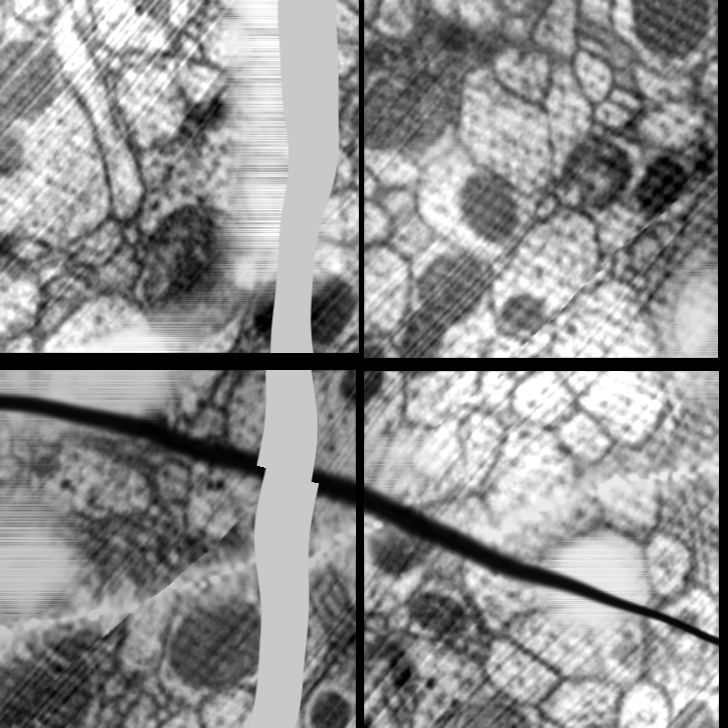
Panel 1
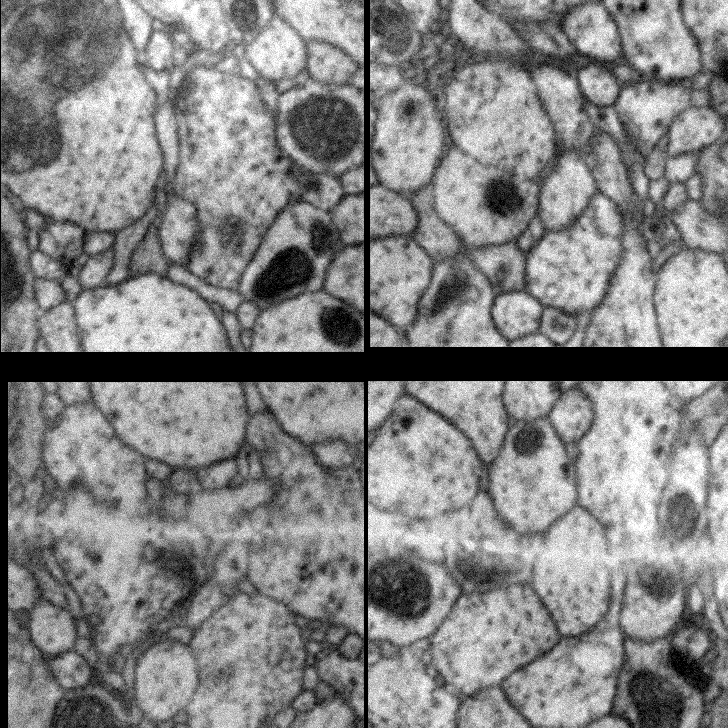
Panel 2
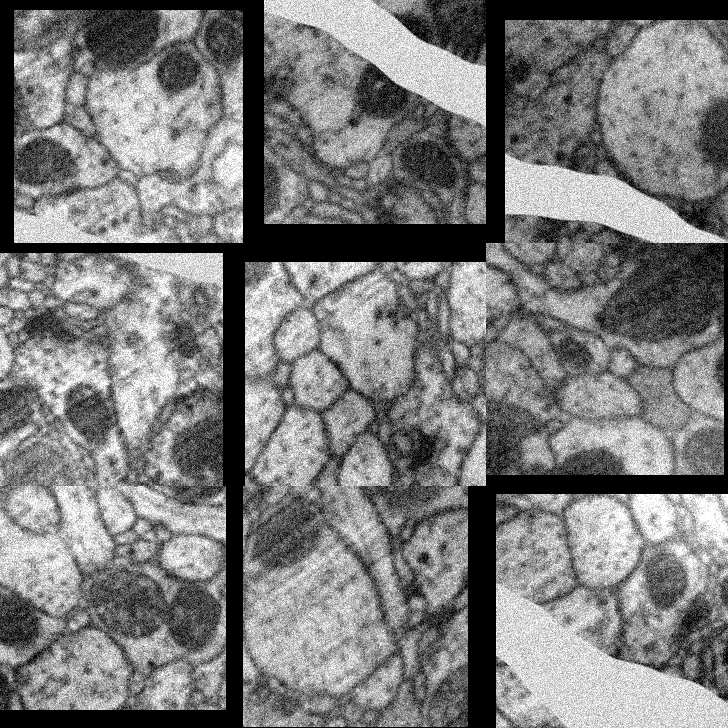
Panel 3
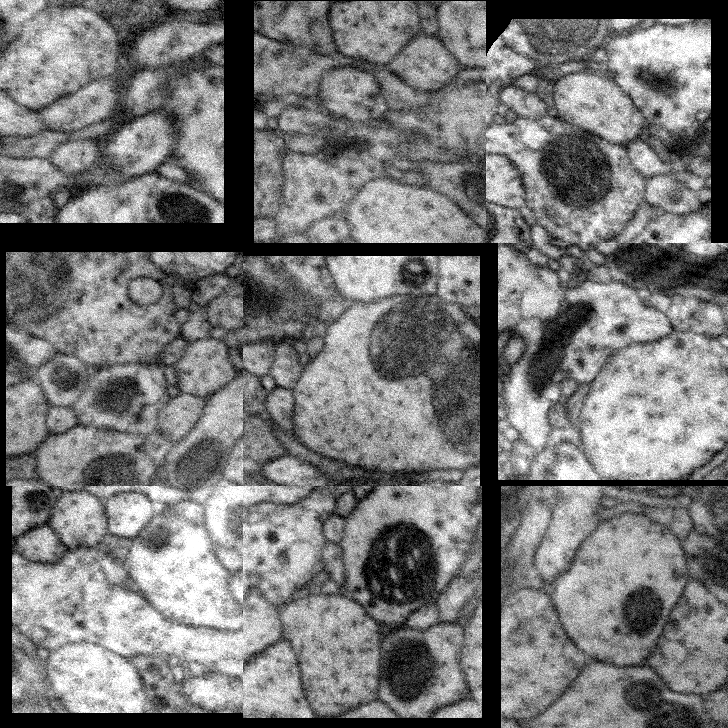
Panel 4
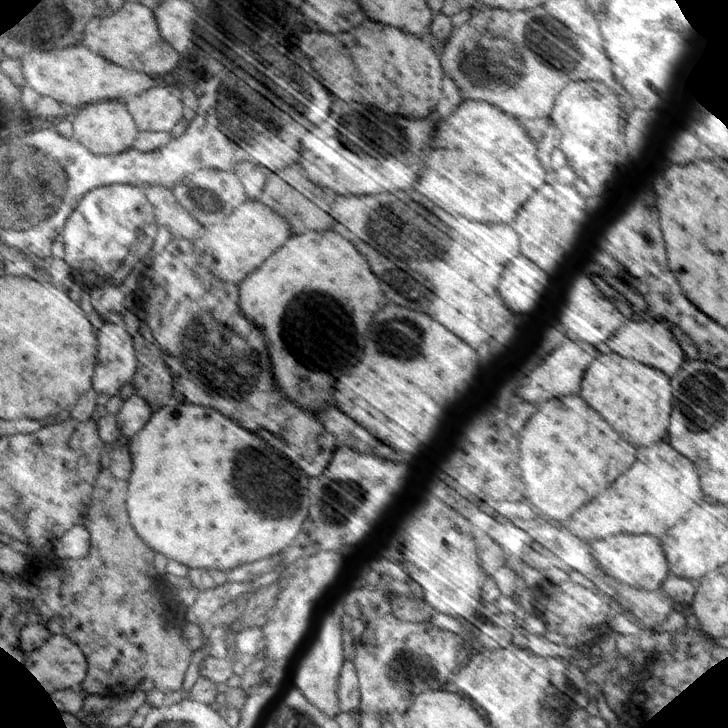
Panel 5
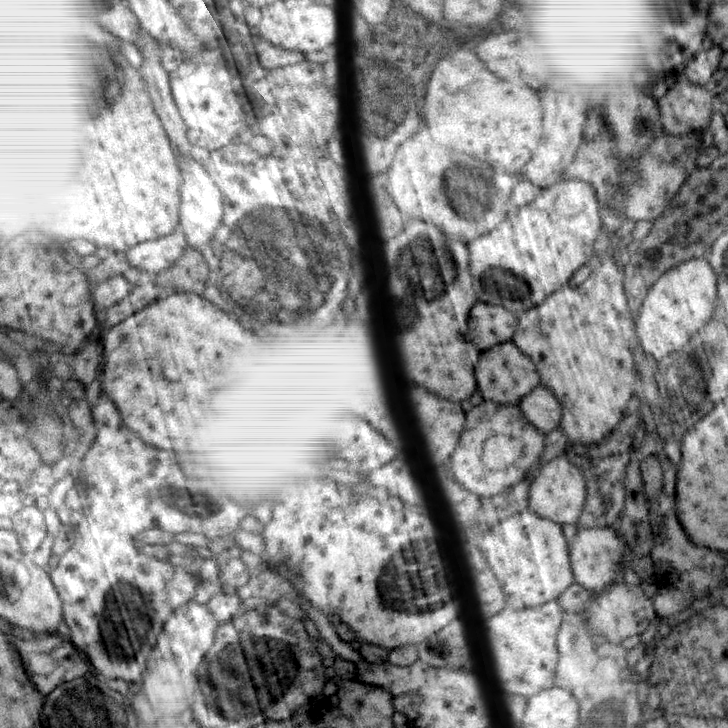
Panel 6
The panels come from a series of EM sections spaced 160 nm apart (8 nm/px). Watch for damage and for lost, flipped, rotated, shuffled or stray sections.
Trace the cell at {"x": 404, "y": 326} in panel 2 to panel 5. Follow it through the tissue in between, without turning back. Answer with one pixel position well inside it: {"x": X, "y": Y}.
{"x": 307, "y": 301}

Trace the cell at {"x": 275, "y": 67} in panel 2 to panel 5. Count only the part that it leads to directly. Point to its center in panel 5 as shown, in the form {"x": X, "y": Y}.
{"x": 107, "y": 128}

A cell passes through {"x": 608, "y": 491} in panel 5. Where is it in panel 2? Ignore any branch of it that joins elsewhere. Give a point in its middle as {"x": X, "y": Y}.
{"x": 576, "y": 683}

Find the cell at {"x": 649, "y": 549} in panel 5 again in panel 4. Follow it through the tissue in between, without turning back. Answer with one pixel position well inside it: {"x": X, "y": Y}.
{"x": 252, "y": 624}

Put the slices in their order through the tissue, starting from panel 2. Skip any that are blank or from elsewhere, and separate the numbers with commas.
2, 4, 6, 1, 3, 5

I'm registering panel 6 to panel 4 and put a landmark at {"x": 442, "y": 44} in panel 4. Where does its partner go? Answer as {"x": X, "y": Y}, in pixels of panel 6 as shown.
{"x": 530, "y": 489}

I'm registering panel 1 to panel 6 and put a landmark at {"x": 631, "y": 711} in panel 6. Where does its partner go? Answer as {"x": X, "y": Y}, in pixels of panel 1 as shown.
{"x": 714, "y": 710}

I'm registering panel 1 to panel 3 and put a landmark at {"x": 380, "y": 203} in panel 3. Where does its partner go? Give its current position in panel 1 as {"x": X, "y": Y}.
{"x": 402, "y": 656}

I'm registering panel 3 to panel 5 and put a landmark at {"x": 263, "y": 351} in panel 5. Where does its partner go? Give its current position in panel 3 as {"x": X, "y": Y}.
{"x": 67, "y": 14}

